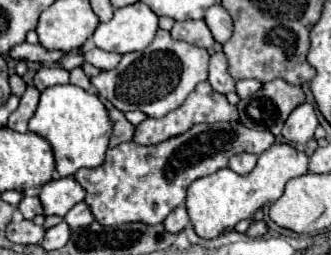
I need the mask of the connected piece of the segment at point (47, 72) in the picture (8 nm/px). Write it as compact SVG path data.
M41 66L35 72L33 82L35 82L37 90L45 90L45 88L51 88L51 86L57 86L57 84L67 84L69 72L65 68L59 68L59 66Z

